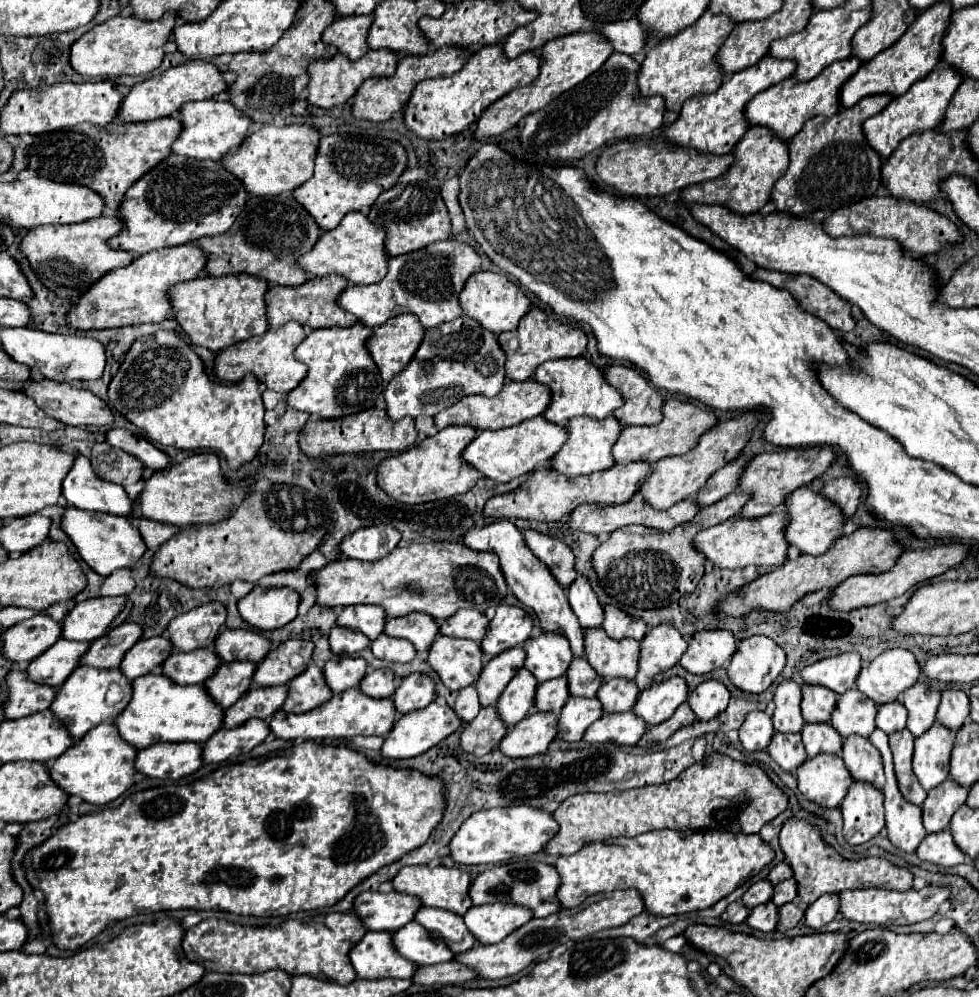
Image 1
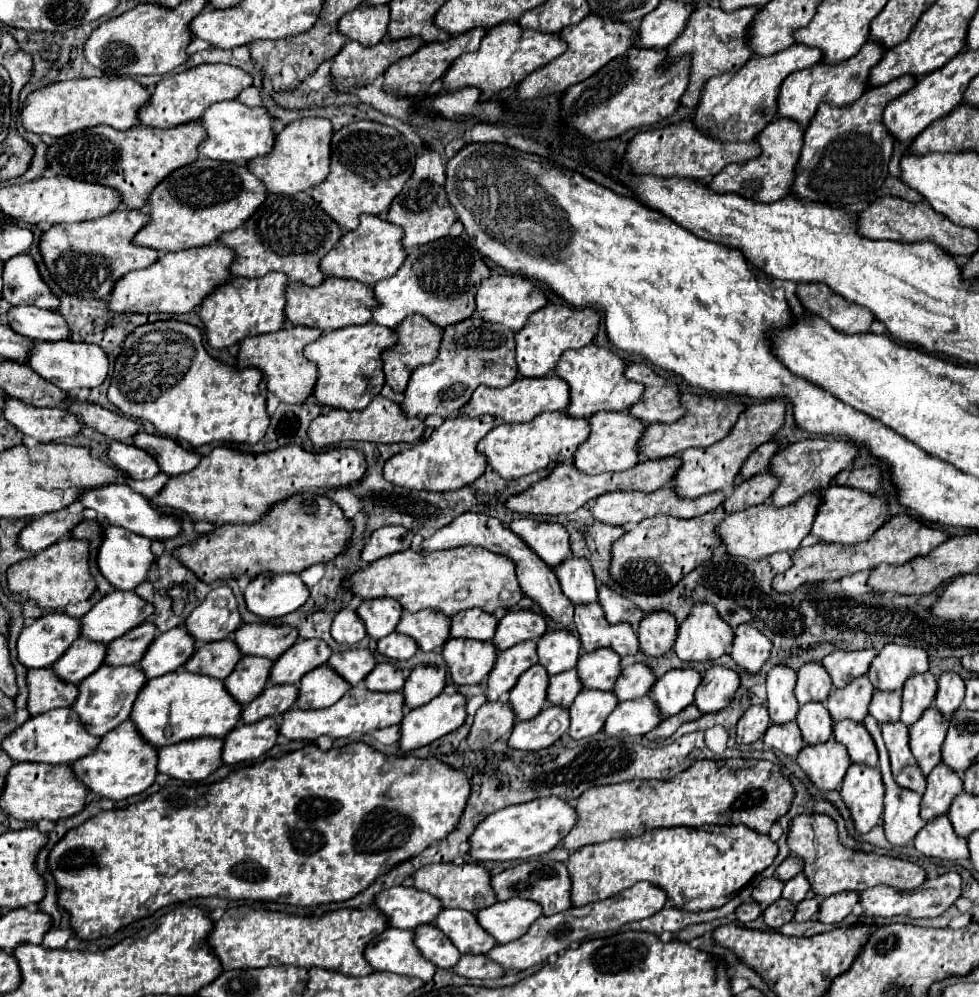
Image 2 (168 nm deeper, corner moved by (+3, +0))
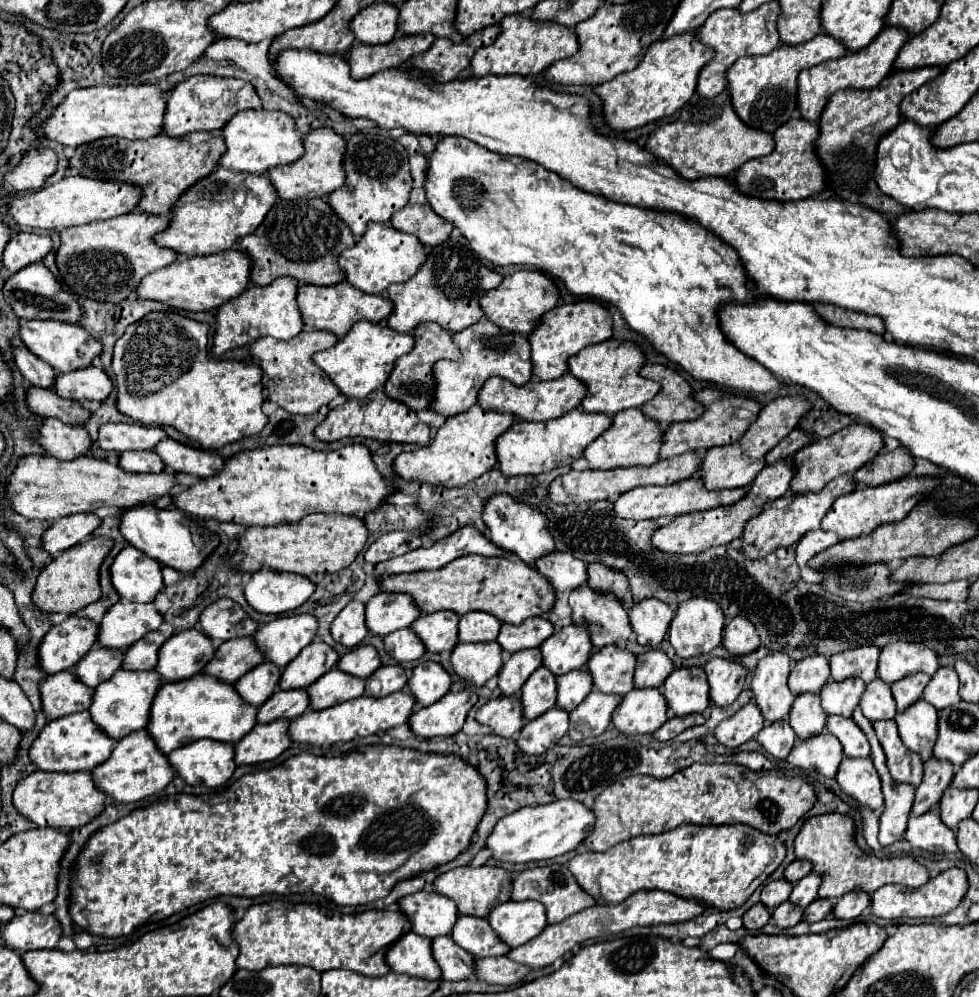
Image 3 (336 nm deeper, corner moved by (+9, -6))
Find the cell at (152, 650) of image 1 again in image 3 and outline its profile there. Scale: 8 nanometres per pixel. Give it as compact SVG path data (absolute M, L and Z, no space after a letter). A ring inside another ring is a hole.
M198 629L180 631L162 645L158 653L156 671L166 683L190 679L204 671L206 663L214 659L216 645Z

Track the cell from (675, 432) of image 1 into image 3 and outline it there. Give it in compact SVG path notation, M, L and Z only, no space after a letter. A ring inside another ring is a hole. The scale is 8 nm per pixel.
M702 389L696 393L696 399L706 407L704 415L694 419L694 421L682 421L682 423L672 423L666 433L664 433L664 443L660 449L660 459L668 459L674 455L682 455L686 451L698 451L698 449L710 449L718 445L730 445L738 441L750 427L750 423L758 417L760 413L760 403L756 403L750 397L742 395L732 395L732 393L722 393L720 389Z

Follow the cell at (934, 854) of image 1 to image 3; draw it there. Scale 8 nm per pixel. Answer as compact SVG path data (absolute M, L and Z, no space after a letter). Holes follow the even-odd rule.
M936 805L924 815L910 817L908 829L906 829L906 841L912 847L930 851L930 853L954 853L956 847L956 835L950 827L946 827L940 819L940 807Z

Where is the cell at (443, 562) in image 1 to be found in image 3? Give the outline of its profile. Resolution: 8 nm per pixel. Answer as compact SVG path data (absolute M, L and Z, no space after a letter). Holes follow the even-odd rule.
M464 555L438 571L414 571L384 577L380 581L380 591L410 593L424 613L436 613L442 609L450 609L458 615L470 611L486 611L496 615L502 623L514 625L520 625L524 619L534 617L532 613L550 613L556 603L552 583L542 577L532 565L520 559L508 561L504 557L480 555Z

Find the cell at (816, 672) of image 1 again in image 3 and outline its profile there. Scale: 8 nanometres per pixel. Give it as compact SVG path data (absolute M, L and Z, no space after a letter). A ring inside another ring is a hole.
M872 645L848 649L832 655L830 657L832 679L842 681L848 677L860 677L866 683L870 683L878 675L878 655L880 655L880 649Z

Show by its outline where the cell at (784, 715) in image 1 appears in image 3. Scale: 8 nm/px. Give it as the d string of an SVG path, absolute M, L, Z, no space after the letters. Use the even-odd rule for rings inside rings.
M768 653L762 657L754 669L750 689L756 697L766 721L786 719L794 703L794 695L788 689L790 657L786 653Z

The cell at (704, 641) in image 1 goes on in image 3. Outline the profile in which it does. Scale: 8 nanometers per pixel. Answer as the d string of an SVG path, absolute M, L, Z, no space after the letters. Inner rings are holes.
M690 597L682 601L682 605L678 605L676 615L670 621L668 641L672 643L672 647L680 657L694 657L718 647L722 641L722 631L724 631L724 613L720 605L704 597Z

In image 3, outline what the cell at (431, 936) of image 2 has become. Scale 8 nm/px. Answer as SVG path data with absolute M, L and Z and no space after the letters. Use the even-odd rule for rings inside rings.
M436 937L432 941L436 963L442 969L444 981L462 981L474 975L474 957L452 941L452 937Z

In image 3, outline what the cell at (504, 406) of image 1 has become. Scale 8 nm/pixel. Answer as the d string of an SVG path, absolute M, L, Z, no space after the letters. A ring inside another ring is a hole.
M566 373L554 381L532 379L522 387L512 385L510 381L502 379L502 377L490 377L490 381L484 383L482 393L478 395L478 405L486 411L514 413L518 419L524 419L524 421L550 421L550 419L558 419L564 413L578 407L582 403L584 395L586 395L586 385L570 373Z

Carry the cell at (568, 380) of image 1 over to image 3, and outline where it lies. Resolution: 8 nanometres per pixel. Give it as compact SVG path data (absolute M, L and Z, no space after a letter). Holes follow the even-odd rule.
M608 339L596 345L588 345L580 353L572 355L568 361L570 373L588 385L588 393L580 403L580 407L586 409L588 413L616 415L618 411L642 407L646 401L654 399L660 391L660 383L644 379L640 375L644 363L646 363L644 351L634 341L622 339Z

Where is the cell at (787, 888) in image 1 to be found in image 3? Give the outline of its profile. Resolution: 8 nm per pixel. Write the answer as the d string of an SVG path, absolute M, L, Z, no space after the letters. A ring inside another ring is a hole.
M818 873L806 875L804 879L800 879L794 885L794 891L790 895L790 901L794 901L794 905L802 905L802 909L806 909L818 897L820 883L822 883L822 877Z

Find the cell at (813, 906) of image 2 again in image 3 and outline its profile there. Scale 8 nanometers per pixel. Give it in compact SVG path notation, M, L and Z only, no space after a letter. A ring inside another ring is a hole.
M816 899L808 909L806 909L806 921L814 923L814 921L822 921L832 913L834 905L828 899Z

